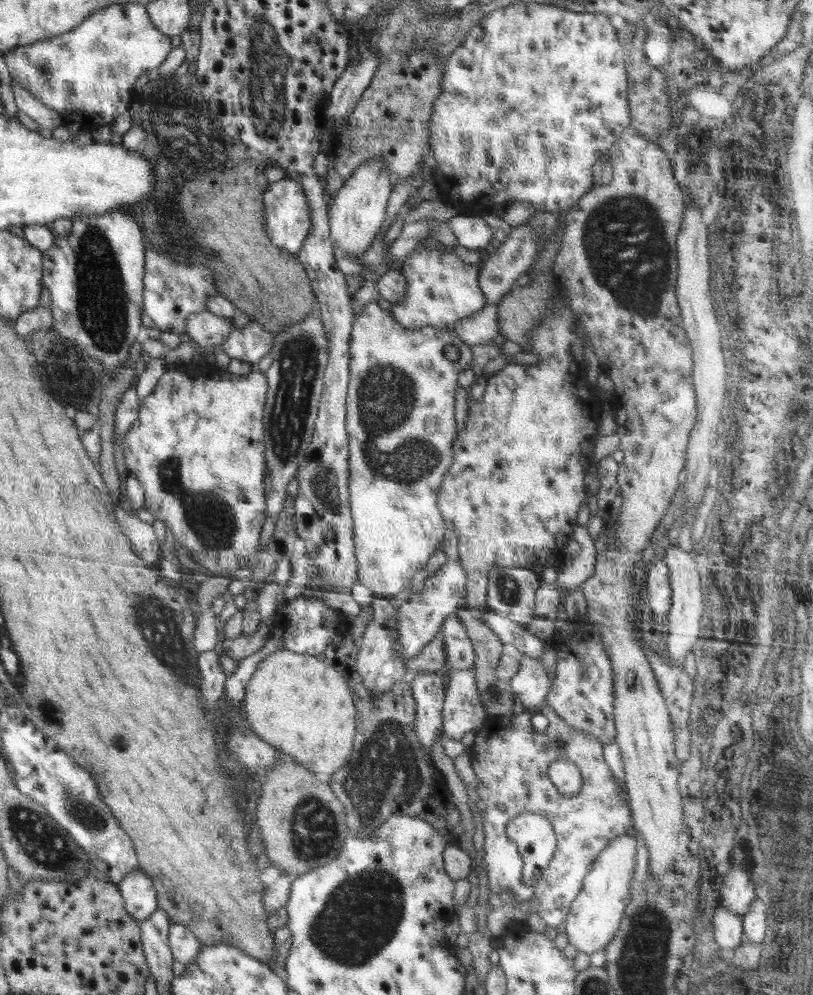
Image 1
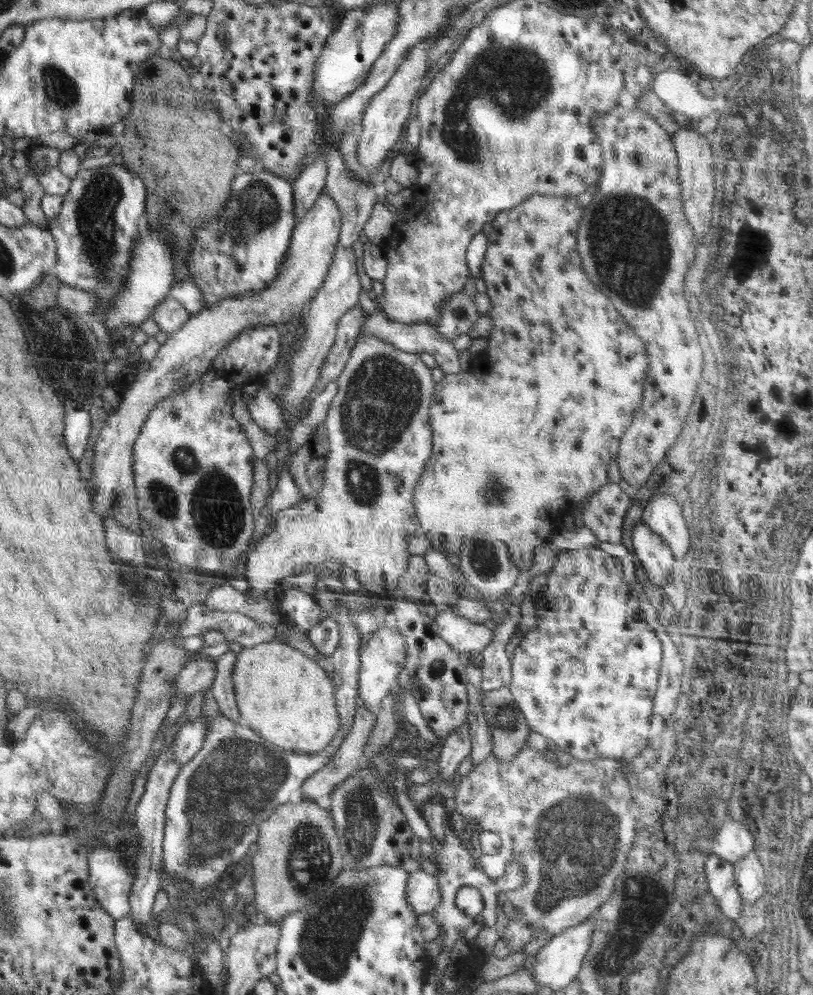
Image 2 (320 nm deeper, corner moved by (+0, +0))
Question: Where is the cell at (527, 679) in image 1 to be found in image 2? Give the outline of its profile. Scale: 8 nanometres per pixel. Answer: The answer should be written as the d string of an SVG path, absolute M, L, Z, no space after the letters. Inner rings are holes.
M431 611L438 634L461 655L481 653L490 642L493 632L491 624L472 623L453 612Z

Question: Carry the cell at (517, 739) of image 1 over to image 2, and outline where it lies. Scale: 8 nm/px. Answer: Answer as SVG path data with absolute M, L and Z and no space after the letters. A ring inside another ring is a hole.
M530 732L527 738L525 747L522 748L512 760L508 762L498 761L492 754L486 758L484 762L481 762L478 766L474 766L473 770L461 777L461 783L457 786L455 791L455 803L458 814L464 816L467 824L472 828L472 838L469 843L469 848L476 859L477 865L484 871L491 880L500 878L505 875L508 861L510 859L518 859L518 863L521 862L522 870L525 870L525 884L520 889L509 890L508 892L501 892L497 896L497 921L495 922L495 930L498 933L499 939L511 949L512 953L521 951L528 942L530 942L533 935L538 932L547 932L552 936L556 936L561 932L566 931L574 926L582 925L582 923L588 919L596 910L598 910L605 902L610 898L612 894L612 888L614 888L614 880L616 876L620 874L624 862L626 862L626 856L628 856L628 850L634 842L634 828L630 826L632 820L628 820L628 810L630 810L630 788L628 788L628 776L623 771L622 761L616 761L613 759L600 758L591 762L578 761L570 754L558 753L558 758L554 762L548 762L546 760L546 753L550 751L559 752L557 746L549 738L538 734L537 732ZM482 830L490 830L495 832L501 838L501 847L496 854L488 855L479 851L479 834ZM502 906L514 906L514 910L518 911L517 919L510 919L504 911Z

